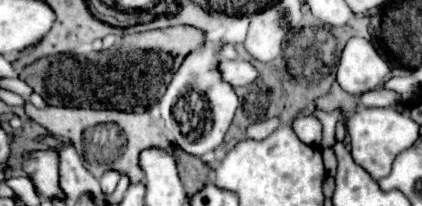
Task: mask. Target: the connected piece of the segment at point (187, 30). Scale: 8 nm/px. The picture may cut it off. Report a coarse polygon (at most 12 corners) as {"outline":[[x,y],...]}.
{"outline":[[204,32],[126,34],[20,78],[50,106],[142,112]]}

